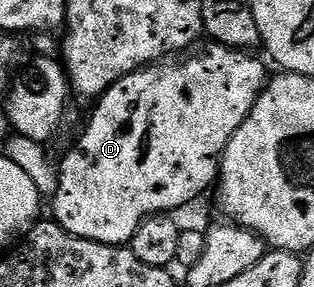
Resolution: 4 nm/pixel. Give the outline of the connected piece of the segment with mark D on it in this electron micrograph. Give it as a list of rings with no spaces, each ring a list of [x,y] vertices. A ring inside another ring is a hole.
[[[215,43],[207,44],[201,44],[199,48],[189,52],[183,59],[168,59],[163,63],[153,63],[145,65],[143,69],[136,69],[133,73],[128,73],[122,79],[118,79],[98,98],[95,102],[96,110],[93,111],[92,118],[89,119],[88,126],[84,129],[84,134],[77,139],[76,146],[65,155],[64,162],[61,160],[58,165],[60,182],[55,197],[50,201],[53,213],[51,216],[57,225],[61,225],[63,229],[70,231],[70,235],[75,237],[107,245],[127,246],[132,240],[134,231],[138,231],[138,227],[148,217],[175,214],[177,212],[175,209],[190,204],[195,197],[202,196],[211,185],[213,188],[217,184],[220,176],[220,159],[224,156],[234,131],[238,131],[238,127],[242,127],[242,123],[246,123],[246,115],[250,115],[254,103],[260,98],[260,92],[264,90],[270,73],[264,70],[264,65],[258,58],[252,57],[256,55],[251,52],[243,49],[231,49]]]

